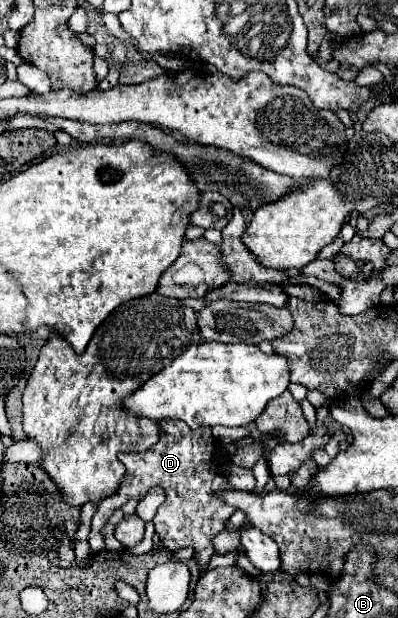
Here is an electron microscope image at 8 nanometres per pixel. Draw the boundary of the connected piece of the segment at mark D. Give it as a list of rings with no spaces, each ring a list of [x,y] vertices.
[[[164,419],[162,421],[162,433],[160,441],[152,445],[146,451],[136,453],[124,453],[120,461],[126,467],[126,475],[116,491],[116,495],[110,495],[98,505],[98,511],[92,519],[92,533],[90,533],[90,551],[98,553],[104,549],[104,537],[102,529],[114,509],[120,509],[126,501],[142,500],[149,488],[160,485],[166,491],[166,501],[158,507],[156,517],[152,519],[156,525],[156,533],[164,539],[164,545],[168,549],[182,549],[194,545],[196,549],[204,549],[204,557],[198,557],[198,563],[206,567],[210,557],[214,555],[212,539],[216,533],[220,533],[230,519],[230,515],[236,511],[234,507],[222,503],[216,499],[216,493],[222,489],[230,489],[226,479],[220,473],[220,467],[216,467],[216,439],[212,437],[210,429],[204,427],[200,431],[190,429],[186,423],[180,423],[178,419]]]

